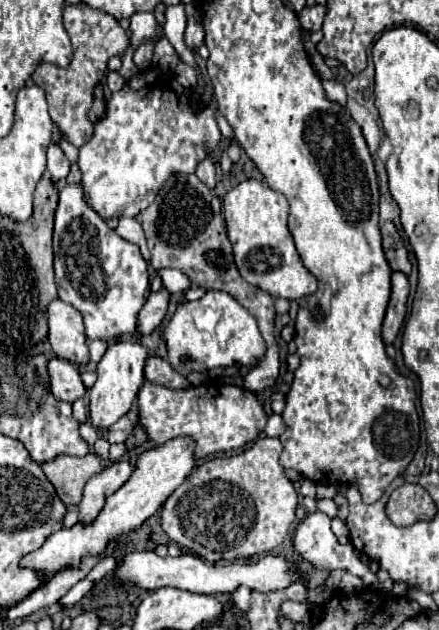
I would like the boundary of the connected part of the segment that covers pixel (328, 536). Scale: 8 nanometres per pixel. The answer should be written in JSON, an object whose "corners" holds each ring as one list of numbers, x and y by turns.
{"corners":[[321,511,309,513,309,515,305,517,305,521,299,525,299,529,297,529,297,533,295,533,293,545,295,545,295,551,297,551,303,559,311,561,315,567,321,567,321,569,327,569,327,571,345,569,345,571,357,575,357,577,363,581,363,587,365,587,365,589,377,589,377,583,379,583,379,581,377,581,377,575,375,575,367,565,363,565,363,563,359,561,359,555,357,555,357,551,355,551,355,547,353,547,351,543,349,543,349,545,339,545,337,537,335,537,333,531,331,531,331,519,329,519,325,513,321,513]]}

